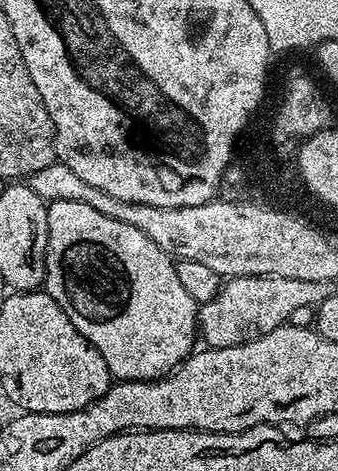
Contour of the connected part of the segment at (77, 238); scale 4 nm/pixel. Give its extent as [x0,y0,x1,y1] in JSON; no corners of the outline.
[44,199,200,380]

